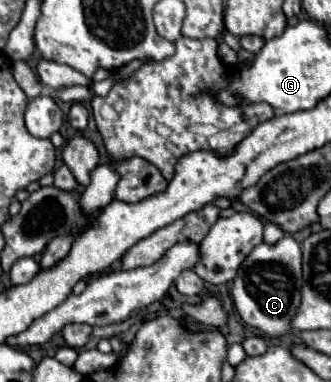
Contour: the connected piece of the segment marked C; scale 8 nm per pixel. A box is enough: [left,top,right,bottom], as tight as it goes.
[232,235,302,337]

